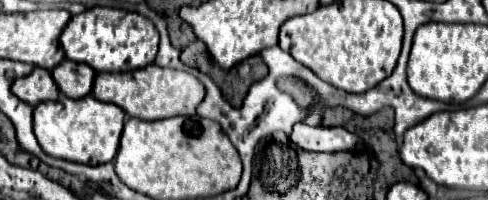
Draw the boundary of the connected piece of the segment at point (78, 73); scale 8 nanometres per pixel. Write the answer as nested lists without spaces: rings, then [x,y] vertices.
[[[62,60],[54,70],[52,78],[56,80],[60,92],[68,98],[84,98],[92,92],[92,80],[96,72],[86,64],[76,64],[72,60]]]

